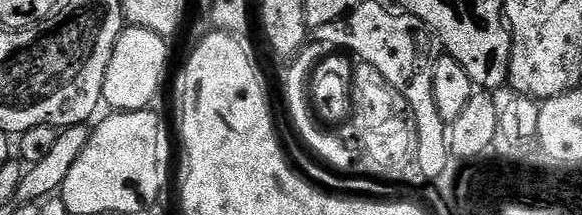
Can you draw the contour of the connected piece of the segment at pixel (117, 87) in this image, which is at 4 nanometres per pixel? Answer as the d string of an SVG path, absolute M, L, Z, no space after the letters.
M126 27L115 42L111 62L107 66L107 78L103 82L103 100L110 104L113 112L143 112L161 92L161 83L165 80L165 71L169 68L169 48L166 37L155 34L146 28Z

